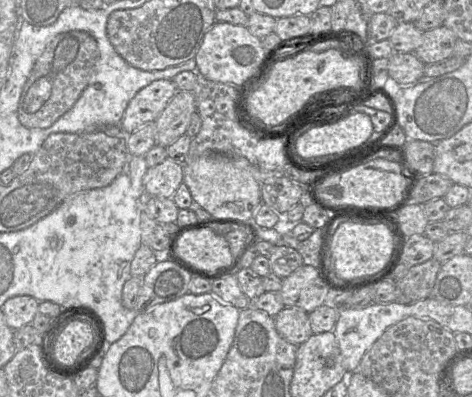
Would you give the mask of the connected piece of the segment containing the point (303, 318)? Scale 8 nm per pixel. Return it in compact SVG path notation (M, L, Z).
M285 307L273 318L279 335L291 344L300 345L313 335L308 313L299 307Z

